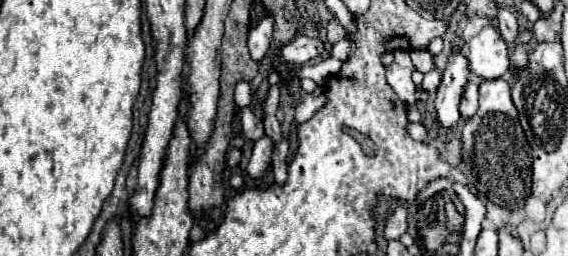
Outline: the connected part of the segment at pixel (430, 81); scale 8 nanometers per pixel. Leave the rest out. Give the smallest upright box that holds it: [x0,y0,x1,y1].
[421,68,441,92]

